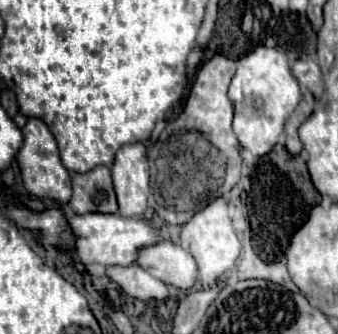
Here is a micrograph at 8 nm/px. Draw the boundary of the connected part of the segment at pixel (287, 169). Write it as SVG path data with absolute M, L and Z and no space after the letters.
M276 145L268 155L264 155L252 175L252 243L260 259L278 261L288 247L290 237L304 225L308 213L320 203L320 193L310 181L306 161L300 155L290 155L284 145Z

